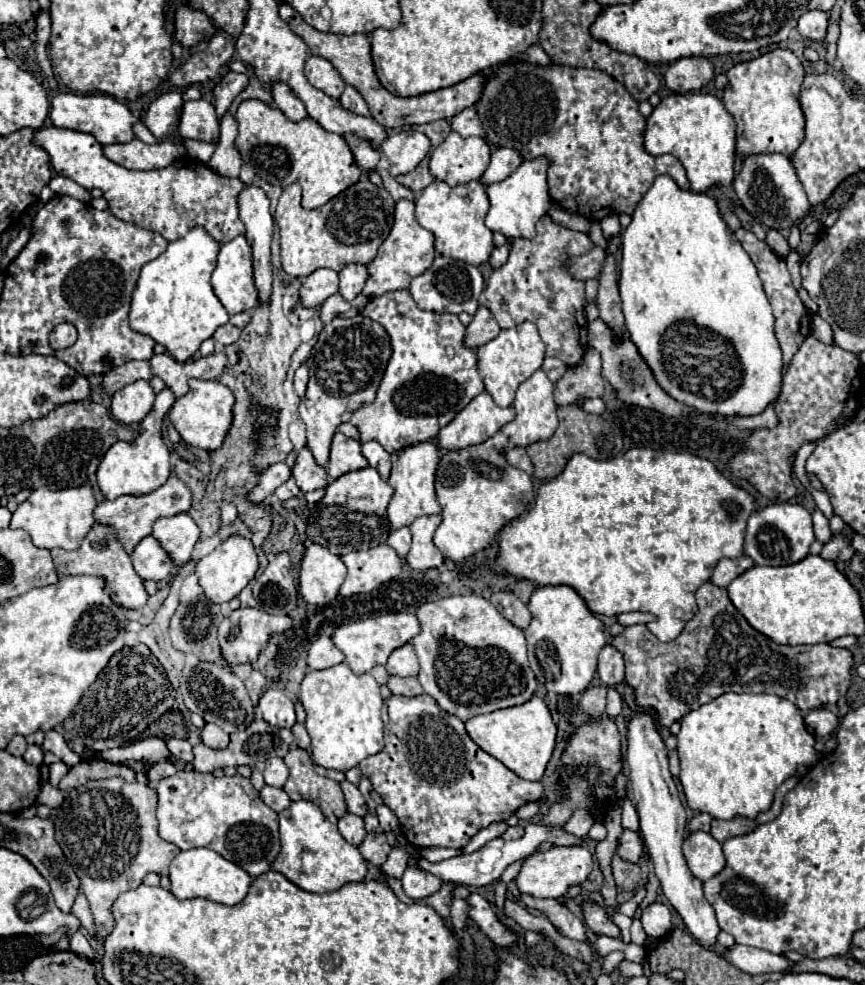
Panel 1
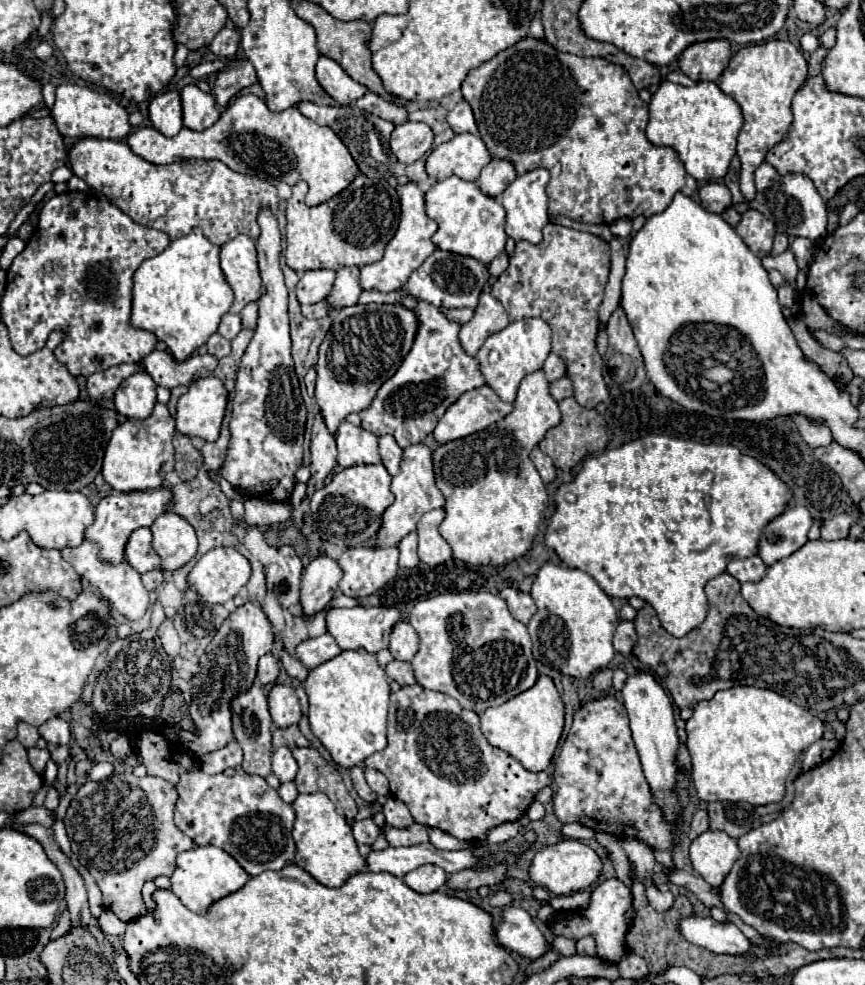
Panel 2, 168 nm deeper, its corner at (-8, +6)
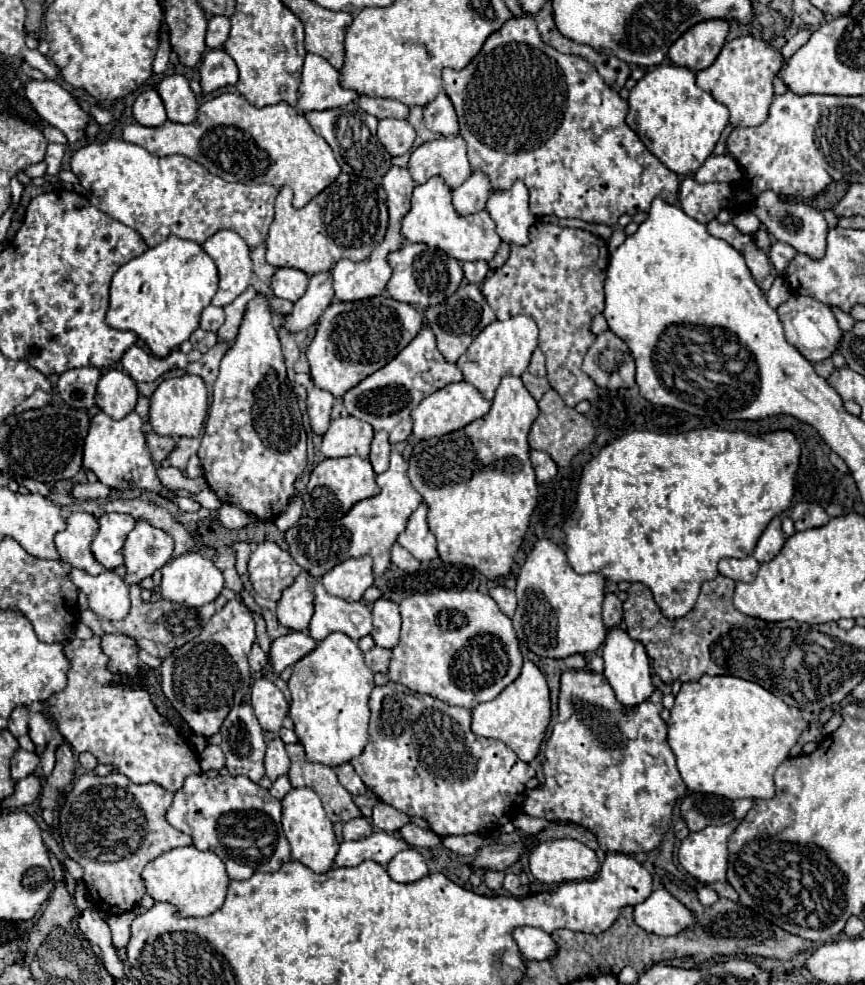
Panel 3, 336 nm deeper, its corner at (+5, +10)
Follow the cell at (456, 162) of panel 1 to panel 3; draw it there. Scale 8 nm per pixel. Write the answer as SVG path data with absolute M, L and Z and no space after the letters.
M445 136L421 144L409 158L409 172L417 184L425 184L433 176L441 176L445 184L455 190L469 174L471 166L461 136Z

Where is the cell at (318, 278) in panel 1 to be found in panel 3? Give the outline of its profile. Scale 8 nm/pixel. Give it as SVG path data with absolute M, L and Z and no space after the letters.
M277 268L271 278L271 290L277 298L285 298L289 302L299 300L309 284L309 276L295 268Z

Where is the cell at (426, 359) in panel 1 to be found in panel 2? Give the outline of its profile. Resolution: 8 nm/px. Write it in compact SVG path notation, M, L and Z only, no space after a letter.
M416 300L412 308L418 318L418 334L406 358L402 360L398 372L382 384L370 408L360 412L362 428L382 436L392 434L400 448L416 442L424 442L432 432L442 414L468 390L484 386L486 380L480 372L480 362L462 350L458 342L460 322L446 318L430 302Z

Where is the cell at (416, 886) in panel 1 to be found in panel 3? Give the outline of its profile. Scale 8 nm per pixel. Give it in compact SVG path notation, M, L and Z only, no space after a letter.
M415 848L401 850L401 854L395 854L393 860L389 862L387 870L395 882L415 882L429 874L425 858Z

